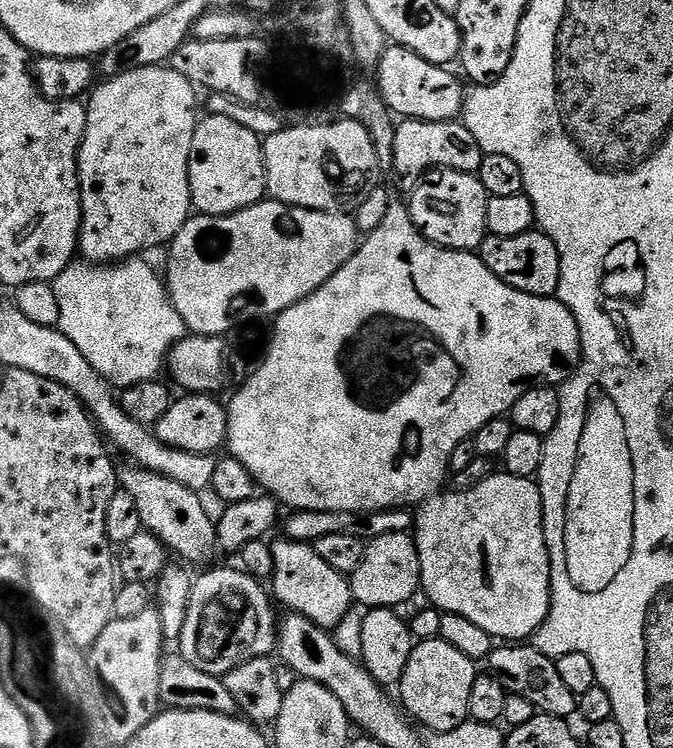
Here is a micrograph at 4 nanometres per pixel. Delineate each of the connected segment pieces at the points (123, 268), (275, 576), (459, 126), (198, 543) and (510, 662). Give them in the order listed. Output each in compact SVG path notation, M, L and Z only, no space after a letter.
M144 258L111 264L73 262L58 274L54 287L58 294L59 332L78 346L94 370L113 389L123 390L138 382L157 379L161 375L159 372L165 371L168 352L186 334L182 314L174 310L172 299L168 297L167 283Z
M280 538L272 544L274 554L274 570L270 581L270 592L277 605L285 604L289 613L310 618L319 628L335 630L346 618L348 612L353 611L354 601L352 599L352 586L349 577L343 572L334 570L334 566L329 566L326 561L316 553L315 547L310 544L303 544L297 540Z
M401 119L394 134L394 154L390 165L396 171L396 180L404 194L410 194L429 175L431 168L435 170L451 170L454 172L479 173L485 154L474 134L462 122L443 120Z
M124 462L124 465L121 463L117 467L116 479L122 491L134 498L138 514L142 514L143 531L157 536L171 555L173 552L174 555L181 556L176 557L181 561L189 560L184 561L189 565L200 564L212 555L217 555L216 520L208 517L208 512L200 501L201 493L131 462Z
M516 642L511 646L493 647L486 667L487 675L502 682L509 694L529 700L536 707L537 713L568 720L579 711L579 697L563 684L555 659L542 654L535 646Z

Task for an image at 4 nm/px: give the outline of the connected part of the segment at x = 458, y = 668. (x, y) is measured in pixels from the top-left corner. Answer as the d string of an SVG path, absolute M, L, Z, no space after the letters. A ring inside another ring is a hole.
M445 640L419 641L412 649L410 662L406 662L406 670L398 685L398 700L403 711L421 729L430 732L445 732L462 726L470 719L470 690L474 690L478 675L476 668L477 661L466 658L466 654L454 650L454 646Z

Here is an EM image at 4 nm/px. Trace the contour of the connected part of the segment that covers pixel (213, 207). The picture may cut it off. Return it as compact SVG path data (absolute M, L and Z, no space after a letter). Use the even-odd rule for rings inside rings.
M229 116L203 117L194 130L194 142L190 142L188 181L193 209L206 216L229 216L260 203L268 187L261 137Z

